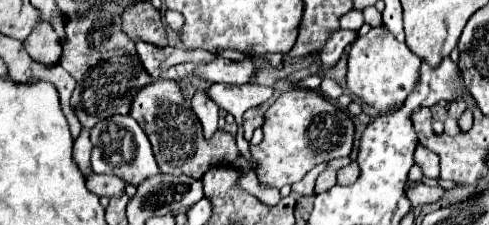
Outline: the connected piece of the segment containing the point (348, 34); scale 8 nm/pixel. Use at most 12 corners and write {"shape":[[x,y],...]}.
{"shape":[[336,31],[320,51],[324,67],[338,63],[346,45],[356,39],[356,31]]}

